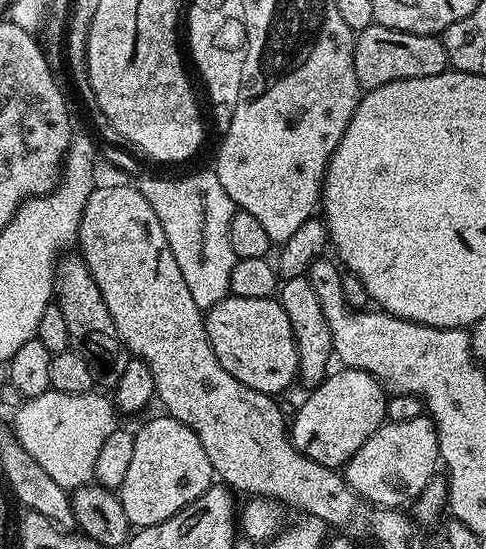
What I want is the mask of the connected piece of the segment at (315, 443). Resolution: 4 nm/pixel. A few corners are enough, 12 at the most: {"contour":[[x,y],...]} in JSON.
{"contour":[[338,368],[289,423],[308,460],[345,467],[387,421],[387,391]]}

